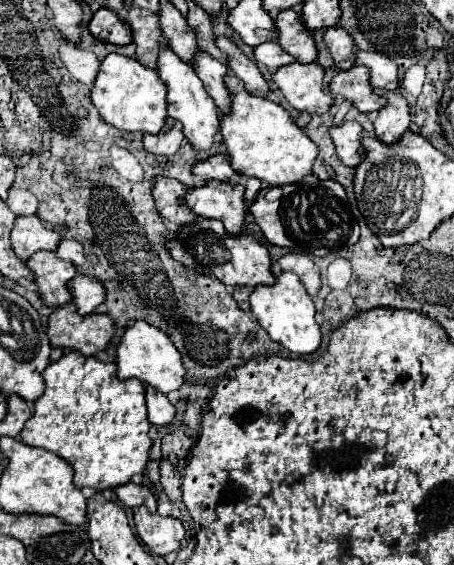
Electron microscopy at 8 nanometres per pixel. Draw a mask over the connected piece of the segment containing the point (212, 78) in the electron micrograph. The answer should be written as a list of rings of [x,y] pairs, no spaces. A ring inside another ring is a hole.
[[[197,50],[193,54],[191,66],[193,66],[195,74],[199,76],[199,80],[205,84],[205,90],[215,100],[219,110],[227,112],[229,110],[229,106],[227,106],[229,104],[229,94],[227,94],[227,88],[223,84],[223,78],[229,72],[227,66],[223,62],[211,58],[211,54],[207,54],[203,50]]]

